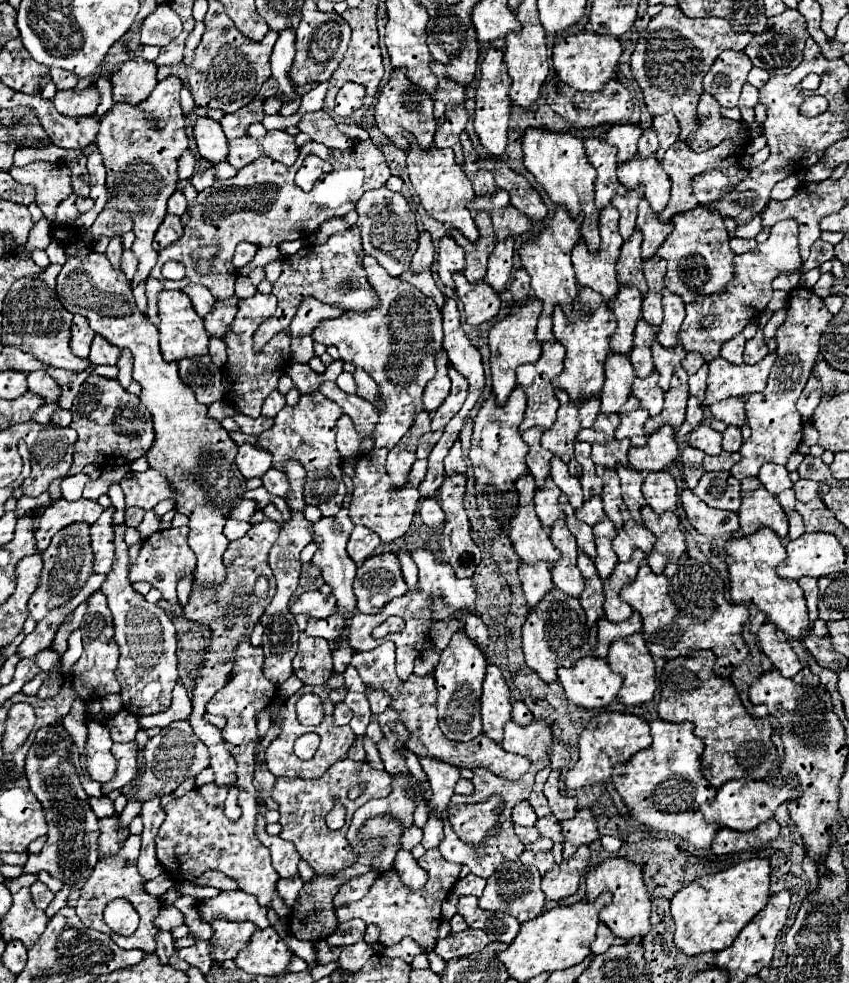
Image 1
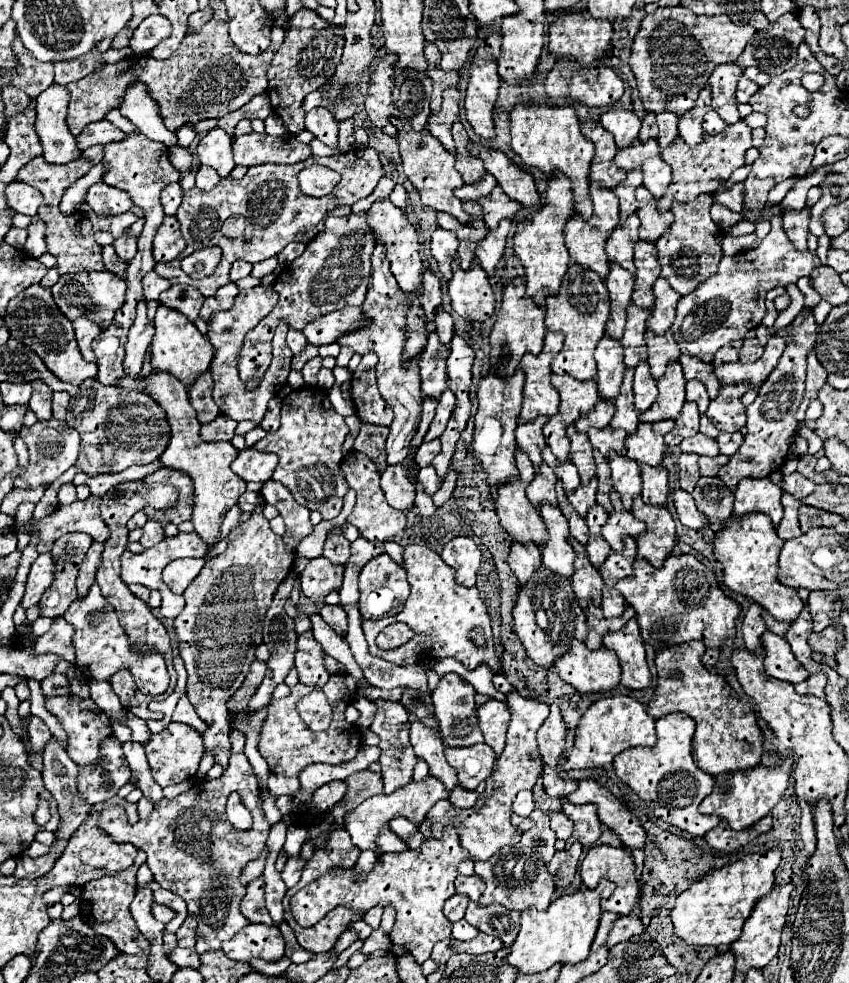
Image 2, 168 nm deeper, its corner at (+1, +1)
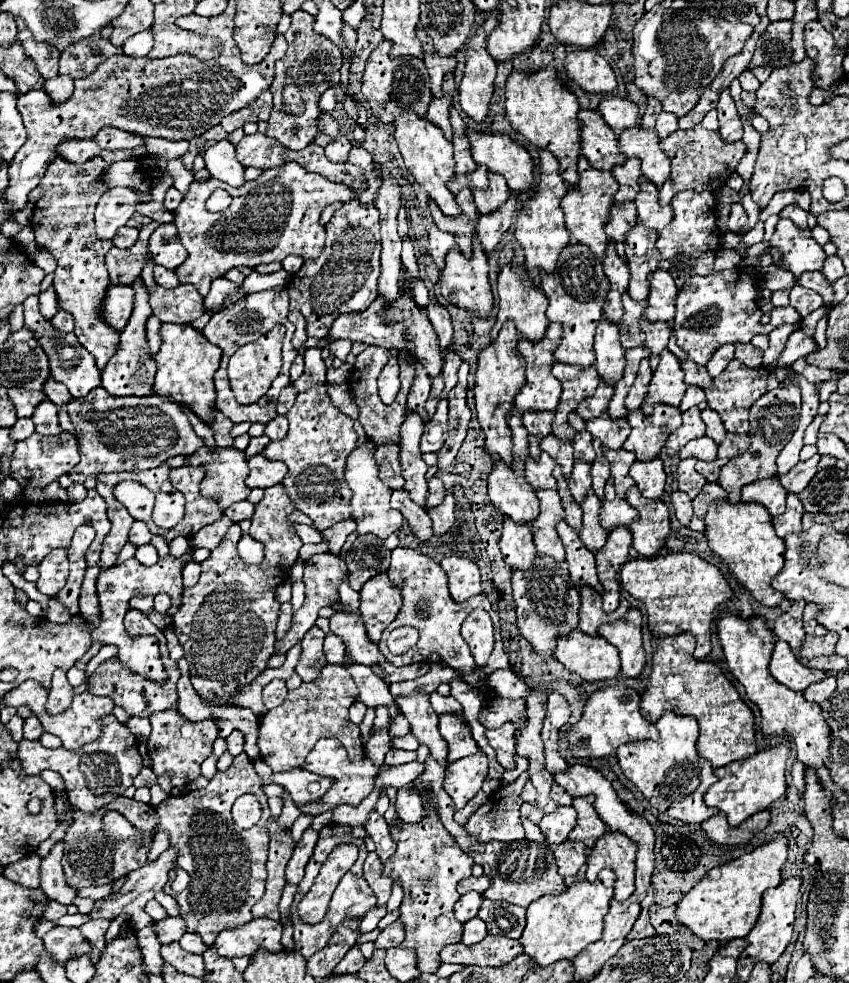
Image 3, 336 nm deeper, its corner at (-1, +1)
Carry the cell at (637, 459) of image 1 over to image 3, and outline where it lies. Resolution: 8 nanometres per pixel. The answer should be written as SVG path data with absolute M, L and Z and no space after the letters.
M656 404L650 416L644 416L642 410L628 412L626 420L632 432L624 442L624 450L634 452L638 460L656 458L668 436L682 424L680 410L664 404Z

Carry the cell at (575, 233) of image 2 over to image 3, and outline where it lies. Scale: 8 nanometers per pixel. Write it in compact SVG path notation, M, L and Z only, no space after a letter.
M580 156L578 162L578 186L568 190L568 194L562 200L562 210L564 210L564 218L566 218L566 228L570 232L570 236L580 242L586 244L598 258L604 256L606 250L606 234L604 234L604 226L608 222L608 214L610 214L610 206L614 204L614 194L618 190L618 182L612 178L610 172L600 172L594 170L588 160L584 156Z

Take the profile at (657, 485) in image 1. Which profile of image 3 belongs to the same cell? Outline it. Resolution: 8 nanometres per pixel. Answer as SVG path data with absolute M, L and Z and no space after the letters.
M654 458L650 462L640 462L636 460L634 466L630 468L632 478L638 484L638 490L642 492L644 498L650 500L658 500L664 494L664 486L666 486L666 474L662 468L662 460Z

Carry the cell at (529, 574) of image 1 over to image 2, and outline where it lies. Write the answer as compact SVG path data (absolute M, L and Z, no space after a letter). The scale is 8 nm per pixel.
M512 542L510 554L508 554L508 564L520 584L526 584L526 580L534 574L534 570L542 568L540 560L542 560L540 548L534 542L528 542L528 544Z

